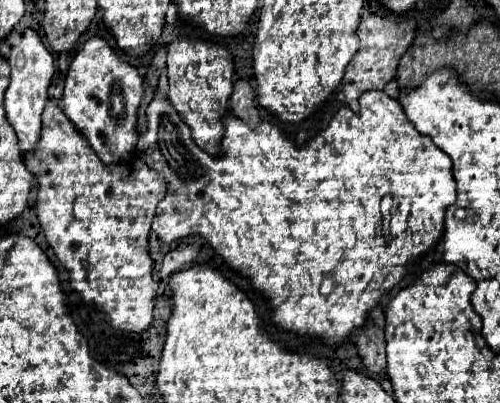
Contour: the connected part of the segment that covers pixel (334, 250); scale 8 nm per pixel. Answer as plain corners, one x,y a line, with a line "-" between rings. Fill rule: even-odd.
367,91
359,97
359,105
361,111
355,113
353,109
349,109
347,105
343,105
331,119
331,123
327,125
327,129
323,129
315,139
311,139
307,145
297,147
293,139
289,139
279,127
275,127
269,121
261,121
255,127
249,127
243,119
239,119
237,115
233,115
231,111
227,111
223,115
223,127
225,127
225,135
221,139
221,155
209,155
207,151
201,151
201,147
197,147
193,143
189,125
183,123
181,117
177,117
175,107
171,105
171,101
167,97
161,97
159,93
155,93
153,101
147,107
147,133
139,137
137,143
137,157
143,159
149,167
153,167
155,171
159,171
165,181
167,181
167,195
165,199
157,205
157,213
153,219
153,231
157,233
157,237
165,243
177,241
185,235
191,233
199,233
203,235
211,247
229,263
231,269
239,271
241,275
249,277
253,289
261,291
265,297
271,299
271,307
273,307
273,323
287,329
287,331
295,331
299,335
321,335
327,343
331,345
339,345
343,343
345,337
351,335
351,331
355,327
361,327
365,321
365,315
381,301
381,297
385,293
389,293
393,287
397,287
413,269
413,265
419,261
421,255
425,255
441,237
443,233
443,219
445,219
445,209
455,201
455,179
453,179
453,167
451,167
451,159
439,149
435,147
435,143
427,137
421,135
405,117
401,105
397,103
397,99
391,99
387,93
383,91
-
391,193
393,195
393,207
391,207
391,221
389,221
389,241
385,239
385,227
383,227
383,217
379,211
379,203
381,197
-
325,277
333,277
335,279
335,289
329,295
323,295
319,291
321,283
325,287

